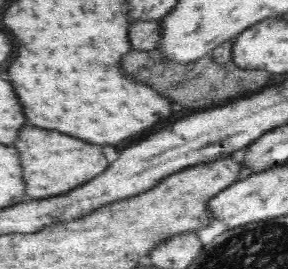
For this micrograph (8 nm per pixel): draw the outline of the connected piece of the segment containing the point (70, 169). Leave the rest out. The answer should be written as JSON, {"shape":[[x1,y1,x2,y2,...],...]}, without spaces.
{"shape":[[26,123,22,131,18,133,16,147,20,151,20,161,24,169,24,181,26,181,26,195,34,199,50,197,52,193,66,193,98,173,102,173,108,167,108,161,102,153,102,147,90,145,86,141,74,139,70,135,62,135,60,131,46,131,40,127,34,127,32,123]]}

